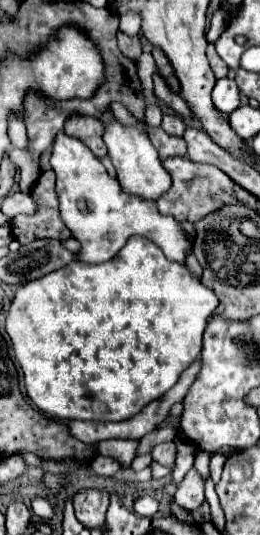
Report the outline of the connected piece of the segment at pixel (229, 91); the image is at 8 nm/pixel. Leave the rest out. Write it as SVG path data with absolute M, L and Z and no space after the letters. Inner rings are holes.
M228 77L218 79L212 91L212 101L220 113L232 113L240 105L240 93L238 93L236 81Z

